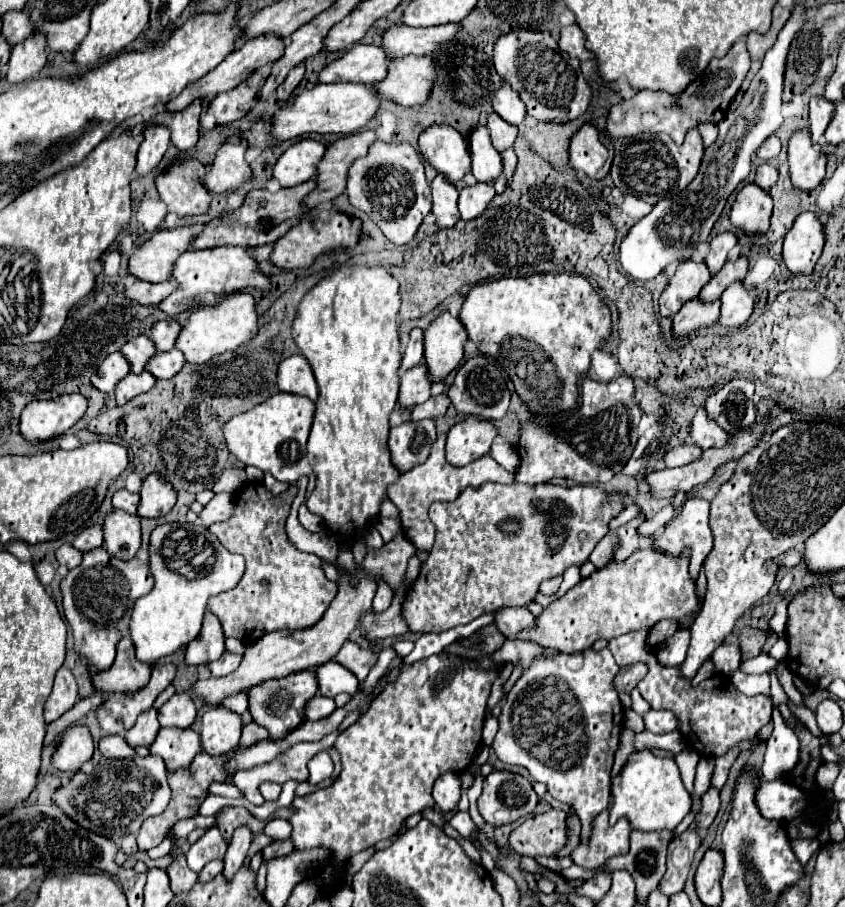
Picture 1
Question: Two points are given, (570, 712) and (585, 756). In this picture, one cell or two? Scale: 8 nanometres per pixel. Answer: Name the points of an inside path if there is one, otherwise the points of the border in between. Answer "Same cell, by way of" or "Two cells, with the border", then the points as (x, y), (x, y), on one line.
Same cell, by way of (578, 718)

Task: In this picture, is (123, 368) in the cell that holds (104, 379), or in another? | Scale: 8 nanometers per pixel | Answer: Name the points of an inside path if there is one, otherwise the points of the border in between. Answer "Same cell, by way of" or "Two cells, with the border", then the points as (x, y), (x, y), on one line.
Same cell, by way of (112, 373)

